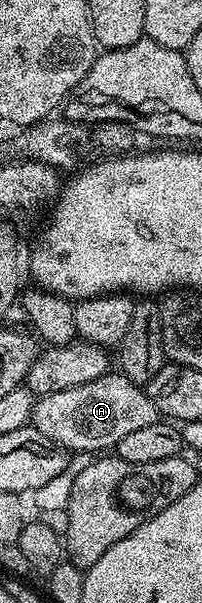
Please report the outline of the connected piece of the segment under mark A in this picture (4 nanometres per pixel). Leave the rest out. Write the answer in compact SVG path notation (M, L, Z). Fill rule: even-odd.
M108 372L94 382L38 397L31 424L37 432L68 451L97 454L114 449L124 435L150 425L160 416L140 385L135 385L124 373Z

